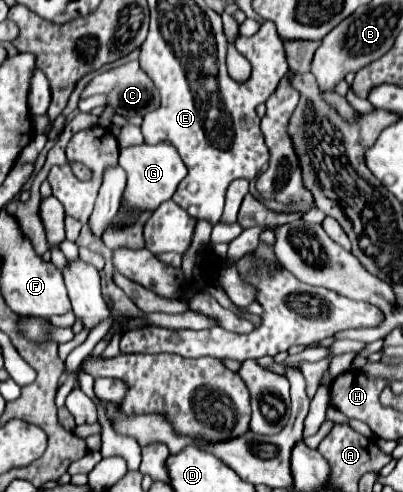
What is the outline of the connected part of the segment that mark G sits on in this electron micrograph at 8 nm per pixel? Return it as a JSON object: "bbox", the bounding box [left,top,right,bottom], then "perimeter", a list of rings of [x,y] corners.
{"bbox":[119,142,187,210],"perimeter":[[[169,142],[139,144],[139,146],[123,148],[119,154],[119,166],[127,172],[127,188],[123,194],[123,202],[139,210],[155,210],[161,202],[173,196],[177,184],[187,176],[187,168],[179,152]]]}

